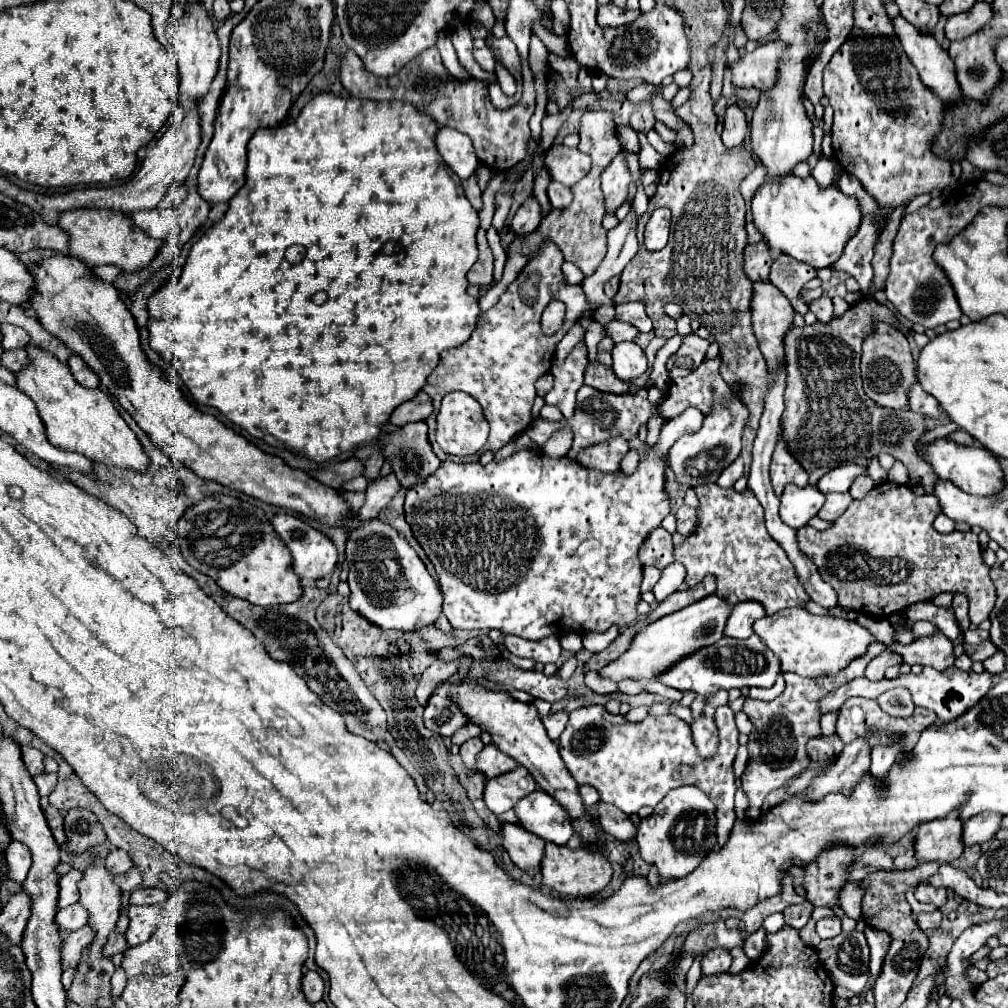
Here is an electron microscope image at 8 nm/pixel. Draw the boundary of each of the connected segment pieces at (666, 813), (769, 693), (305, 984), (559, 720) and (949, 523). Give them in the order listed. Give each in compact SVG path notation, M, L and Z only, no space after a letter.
M681 786L671 790L657 806L655 812L641 820L637 830L637 844L647 864L657 866L665 880L677 880L691 874L701 860L717 846L717 818L715 804L695 786Z
M779 674L777 682L771 688L751 688L749 694L747 694L747 698L769 702L769 700L775 700L783 692L783 688L785 688L785 680L783 680L783 674Z
M305 972L301 978L301 992L307 1002L315 1004L323 996L323 980L317 972Z
M553 712L549 716L543 716L543 724L547 728L547 734L551 740L557 740L561 736L561 732L565 730L565 724L567 724L567 714L565 712Z
M939 514L937 518L935 518L935 530L937 532L941 532L941 534L949 534L949 532L953 532L955 530L955 522L951 520L951 518L947 518L947 516L943 516L943 514Z

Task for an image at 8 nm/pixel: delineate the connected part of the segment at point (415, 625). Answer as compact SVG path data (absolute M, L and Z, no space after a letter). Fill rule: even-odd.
M375 518L371 524L363 524L359 532L349 530L345 554L349 566L347 582L351 588L349 604L355 612L383 630L395 628L403 632L413 632L439 620L443 606L441 588L427 572L417 552L399 536L399 532L395 532L395 528Z

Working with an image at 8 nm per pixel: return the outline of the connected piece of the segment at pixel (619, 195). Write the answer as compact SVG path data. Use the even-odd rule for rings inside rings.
M619 154L601 176L601 188L605 194L605 214L615 214L615 210L625 202L629 182L631 174L623 164L623 154Z

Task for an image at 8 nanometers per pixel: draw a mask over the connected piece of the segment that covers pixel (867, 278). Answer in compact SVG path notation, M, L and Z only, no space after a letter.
M865 216L859 232L849 240L847 248L843 250L843 256L835 264L835 268L841 268L843 272L851 274L859 282L861 294L867 292L873 278L871 258L873 258L873 246L879 234L881 234L879 222L873 216Z

